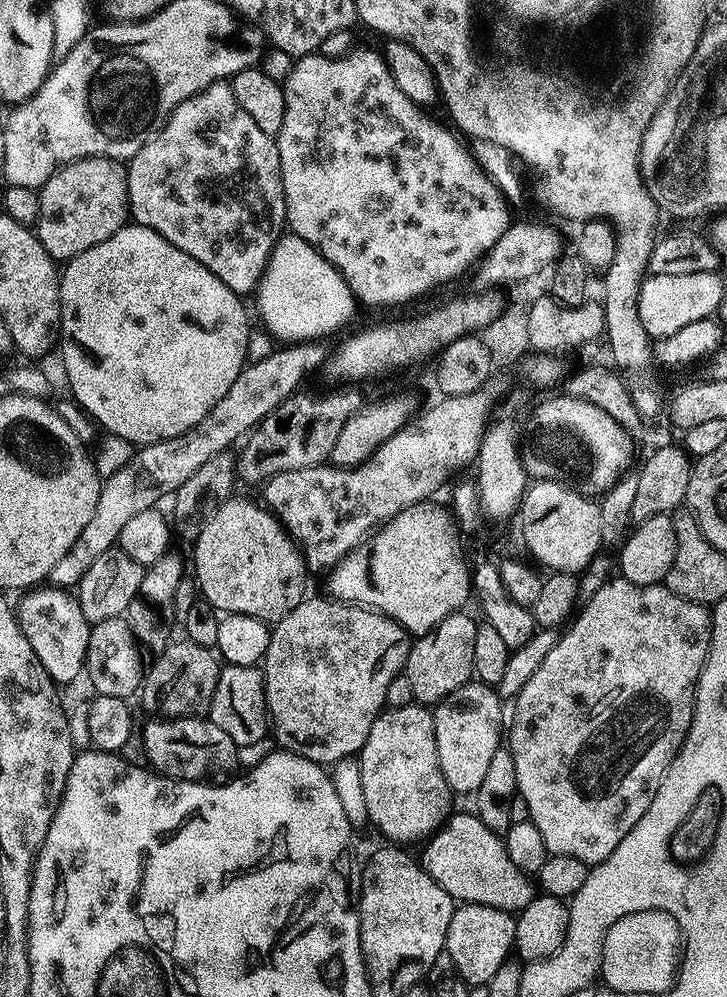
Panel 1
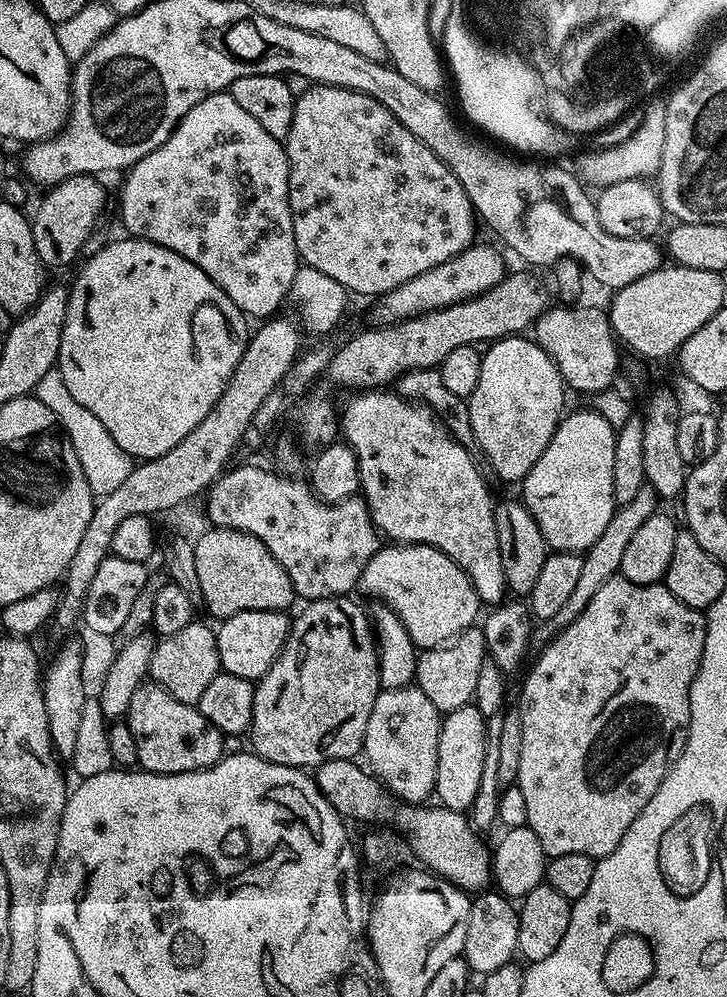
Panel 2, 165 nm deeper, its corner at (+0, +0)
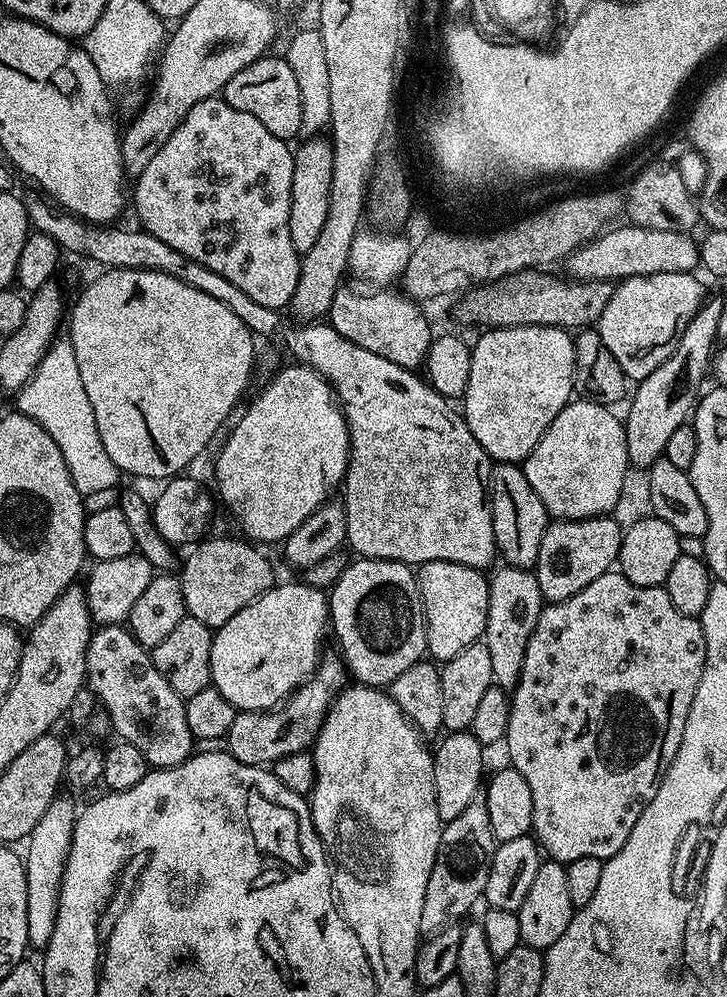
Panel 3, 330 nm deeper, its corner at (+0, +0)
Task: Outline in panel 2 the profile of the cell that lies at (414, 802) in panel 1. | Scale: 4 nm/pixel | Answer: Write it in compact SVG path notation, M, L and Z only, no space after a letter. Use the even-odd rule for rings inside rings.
M415 686L399 688L398 690L383 689L374 702L374 710L370 710L370 722L366 722L364 735L363 759L367 767L378 777L381 784L388 789L393 797L401 801L419 805L427 796L431 797L436 790L438 778L438 734L442 713L436 709L434 702L422 694Z

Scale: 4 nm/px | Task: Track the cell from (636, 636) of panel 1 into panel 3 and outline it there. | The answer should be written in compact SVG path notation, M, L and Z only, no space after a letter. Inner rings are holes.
M619 570L602 574L602 578L594 578L594 582L578 590L578 594L544 607L538 618L538 626L534 626L534 634L530 634L530 642L526 646L520 681L510 692L512 709L506 745L508 744L508 756L512 759L509 760L511 767L516 768L522 778L526 778L526 786L530 786L530 798L534 798L532 832L541 849L551 859L558 860L565 866L574 862L574 858L598 858L605 861L618 854L622 846L626 846L626 838L630 838L634 822L638 822L642 810L650 806L650 798L658 794L658 786L670 762L674 762L674 754L678 754L678 746L686 730L686 718L690 714L705 662L706 638L699 619L682 614L682 610L670 602L667 587L634 586L634 582L626 579Z

